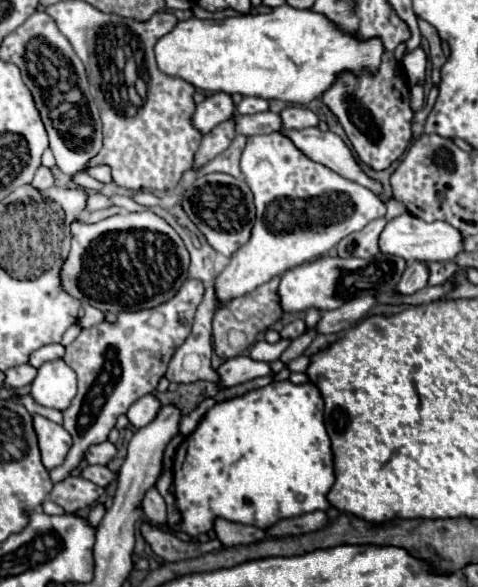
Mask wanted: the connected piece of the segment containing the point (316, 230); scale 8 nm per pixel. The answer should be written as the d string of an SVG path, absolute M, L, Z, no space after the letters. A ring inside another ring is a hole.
M281 133L249 137L241 157L241 171L255 195L257 221L249 243L231 257L229 267L213 281L219 305L243 297L273 277L325 255L337 241L385 215L385 203L373 191L307 159Z

